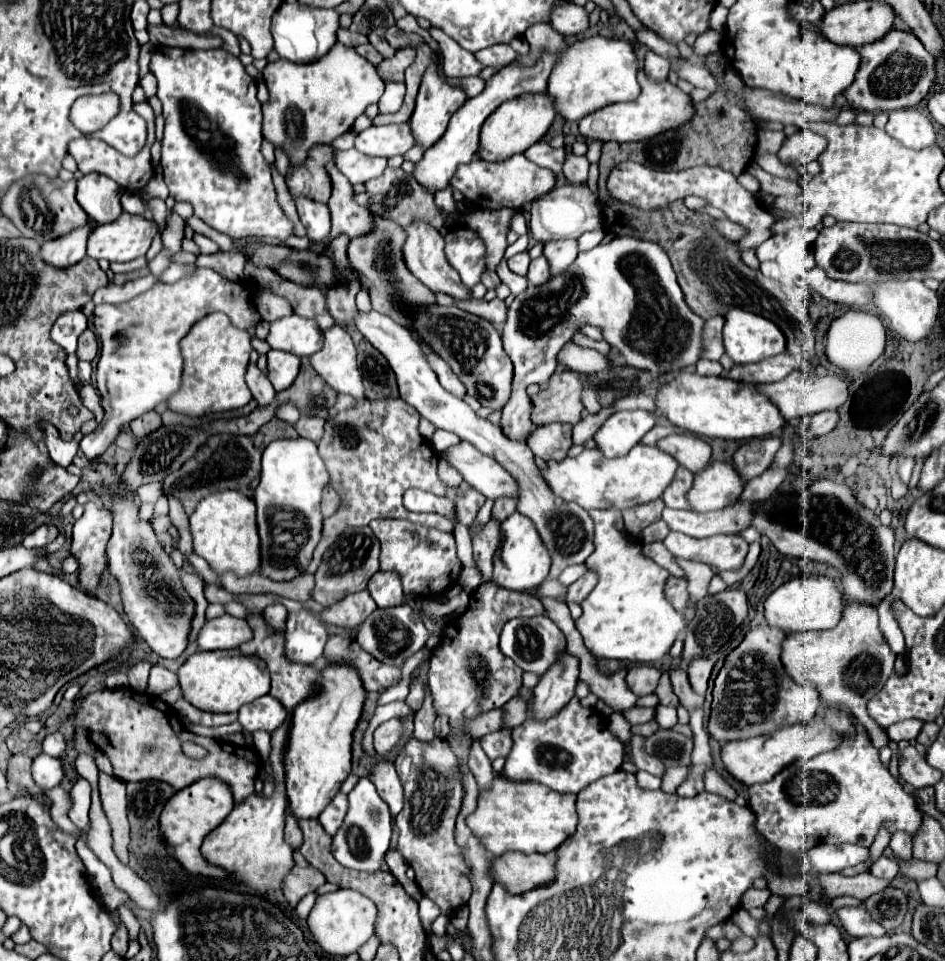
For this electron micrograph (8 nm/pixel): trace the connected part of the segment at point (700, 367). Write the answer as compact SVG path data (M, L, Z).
M702 359L702 361L696 363L696 373L698 375L716 375L718 377L718 375L722 375L722 371L724 369L722 369L722 365L718 361L704 361Z

